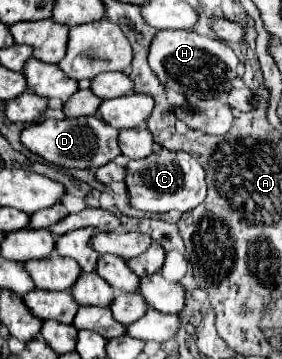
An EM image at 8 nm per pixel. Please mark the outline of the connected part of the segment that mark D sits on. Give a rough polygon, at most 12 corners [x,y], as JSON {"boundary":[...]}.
{"boundary":[[99,116],[45,118],[21,144],[57,166],[99,168],[119,156]]}

